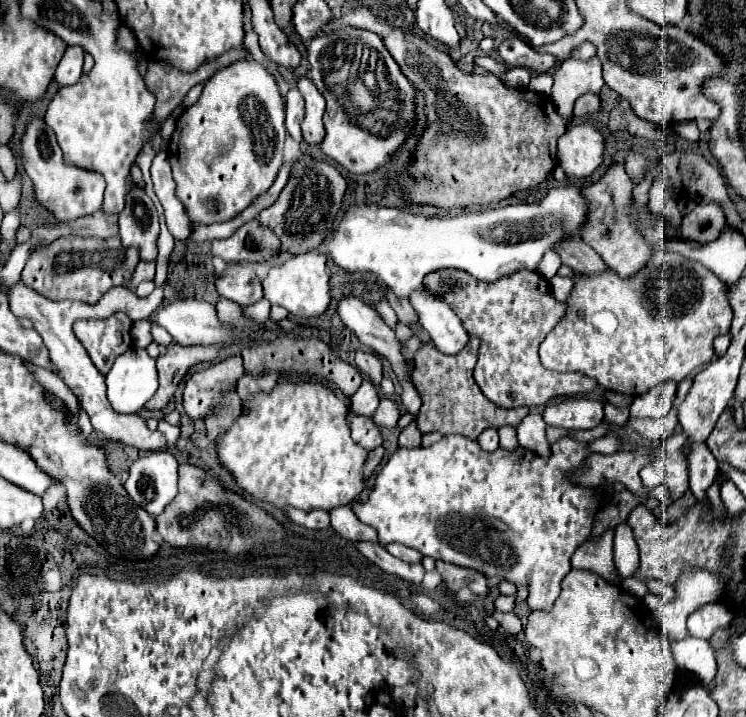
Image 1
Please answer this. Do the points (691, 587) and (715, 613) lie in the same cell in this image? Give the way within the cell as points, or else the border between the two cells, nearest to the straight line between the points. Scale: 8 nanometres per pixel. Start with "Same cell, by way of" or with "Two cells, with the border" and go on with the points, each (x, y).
Two cells, with the border (690, 635), (686, 625), (689, 614), (696, 611), (699, 606), (721, 602)

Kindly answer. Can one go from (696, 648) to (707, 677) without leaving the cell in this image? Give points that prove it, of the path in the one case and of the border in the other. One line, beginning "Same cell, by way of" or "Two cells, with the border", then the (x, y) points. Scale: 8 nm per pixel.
Same cell, by way of (699, 662)

